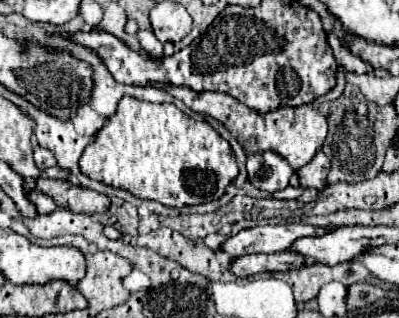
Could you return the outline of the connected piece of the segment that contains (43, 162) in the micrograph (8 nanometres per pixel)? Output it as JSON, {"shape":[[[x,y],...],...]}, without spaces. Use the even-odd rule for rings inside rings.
{"shape":[[[40,146],[34,150],[34,162],[36,162],[36,166],[40,170],[46,170],[50,166],[56,166],[56,158],[52,158],[52,154],[48,154],[48,150],[44,150]]]}

